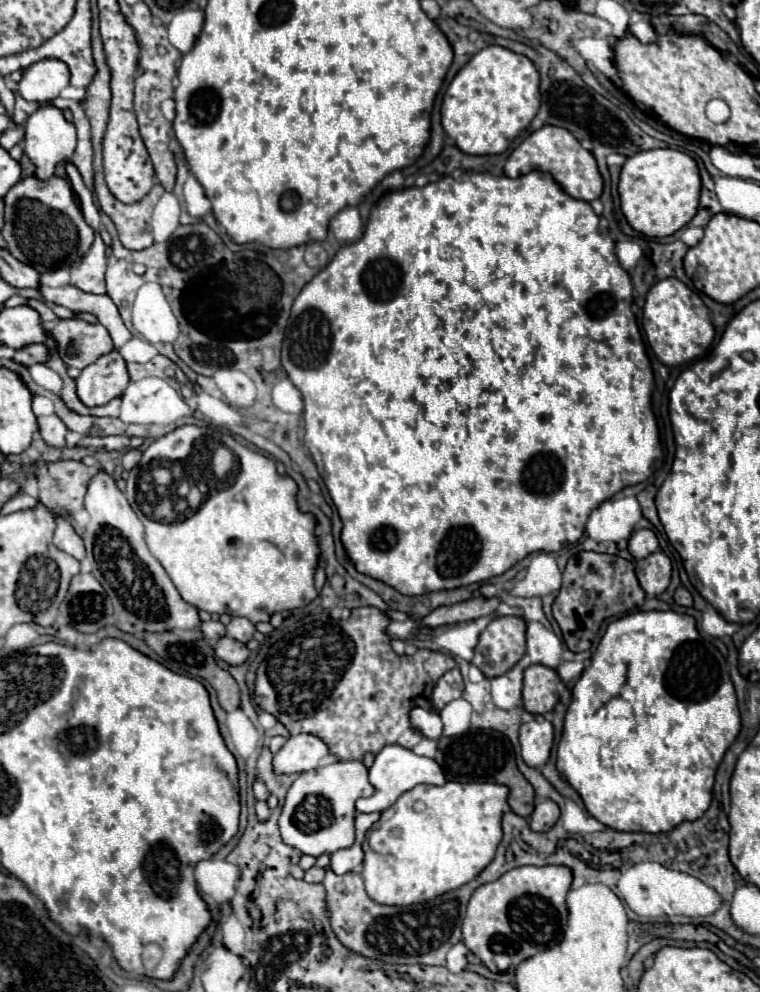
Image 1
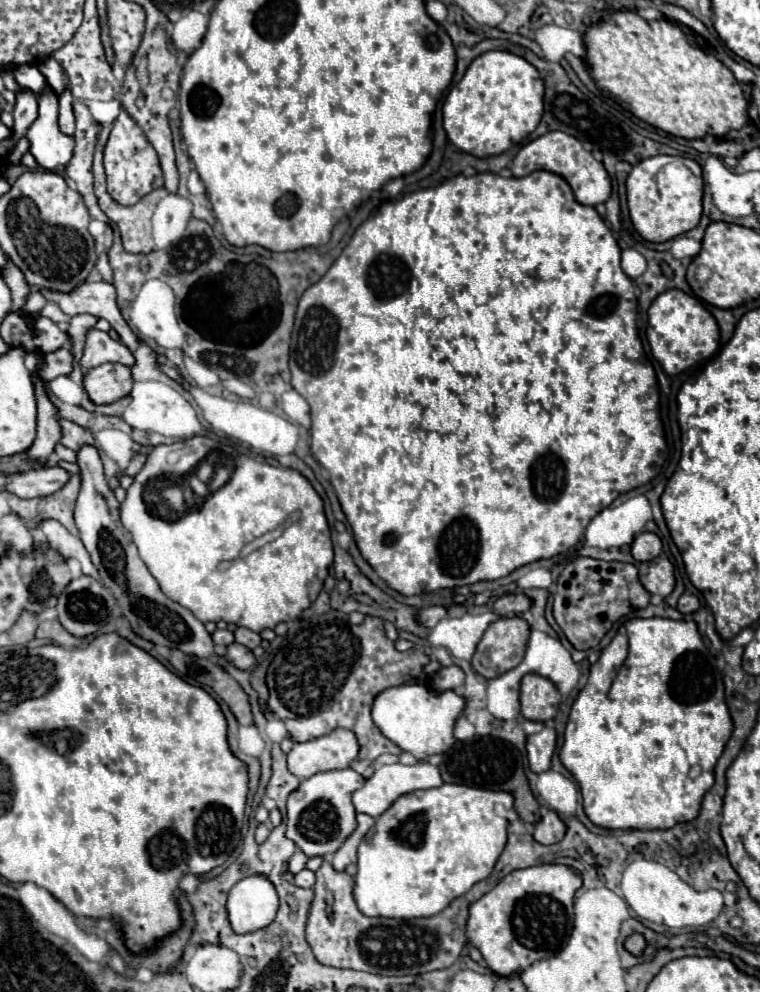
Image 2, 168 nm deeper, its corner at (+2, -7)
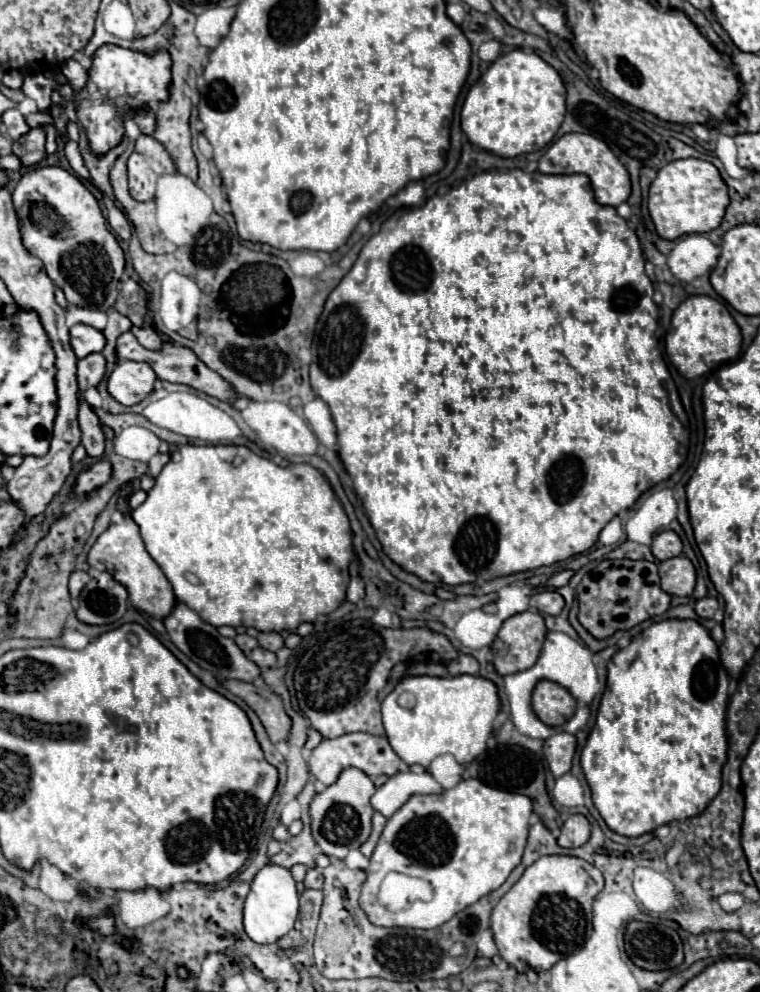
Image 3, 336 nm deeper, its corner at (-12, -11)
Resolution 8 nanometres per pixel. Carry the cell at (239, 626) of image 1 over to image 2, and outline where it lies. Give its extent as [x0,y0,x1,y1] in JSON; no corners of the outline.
[234,628,260,650]

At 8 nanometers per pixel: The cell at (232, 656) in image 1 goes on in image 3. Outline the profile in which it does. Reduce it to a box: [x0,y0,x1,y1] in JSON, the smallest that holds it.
[250,648,276,670]

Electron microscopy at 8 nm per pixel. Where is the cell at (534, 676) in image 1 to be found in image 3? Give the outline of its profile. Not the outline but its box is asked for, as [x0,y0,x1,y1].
[532,680,576,726]

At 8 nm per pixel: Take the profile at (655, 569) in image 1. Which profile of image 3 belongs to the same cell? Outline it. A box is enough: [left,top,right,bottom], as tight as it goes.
[658,556,696,596]

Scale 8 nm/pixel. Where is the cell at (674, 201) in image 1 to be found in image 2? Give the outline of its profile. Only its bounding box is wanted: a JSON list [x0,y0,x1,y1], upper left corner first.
[626,156,702,242]

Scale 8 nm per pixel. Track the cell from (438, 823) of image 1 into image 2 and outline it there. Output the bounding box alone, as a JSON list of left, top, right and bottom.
[354,784,514,918]

